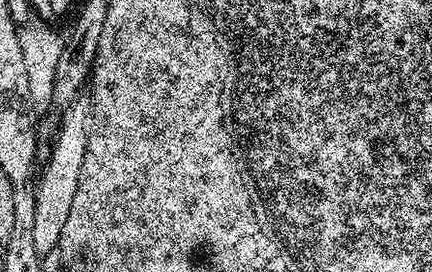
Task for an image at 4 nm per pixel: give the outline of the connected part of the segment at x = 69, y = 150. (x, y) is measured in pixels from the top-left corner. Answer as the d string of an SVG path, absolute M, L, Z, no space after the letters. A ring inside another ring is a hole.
M76 98L66 108L63 124L55 135L55 144L47 155L47 164L42 164L35 186L35 208L33 209L33 245L37 245L40 256L54 252L59 246L61 229L69 221L69 209L73 209L73 197L77 193L77 181L81 181L81 165L85 165L87 152L87 132L91 118L91 100Z

